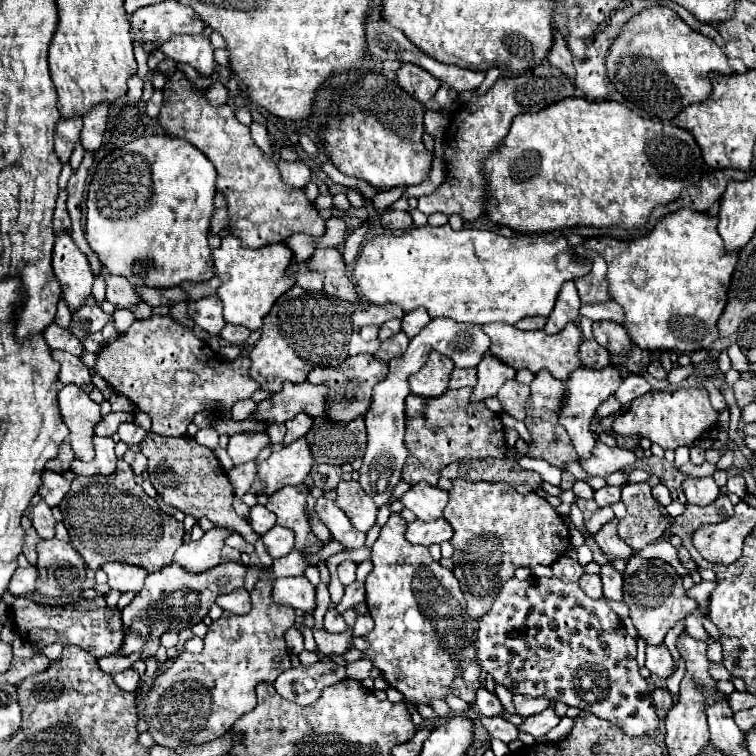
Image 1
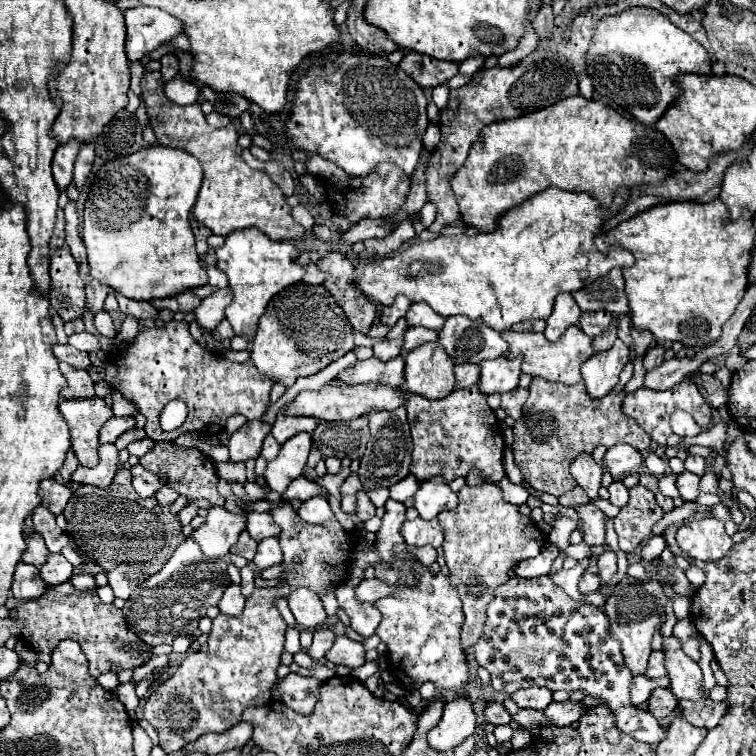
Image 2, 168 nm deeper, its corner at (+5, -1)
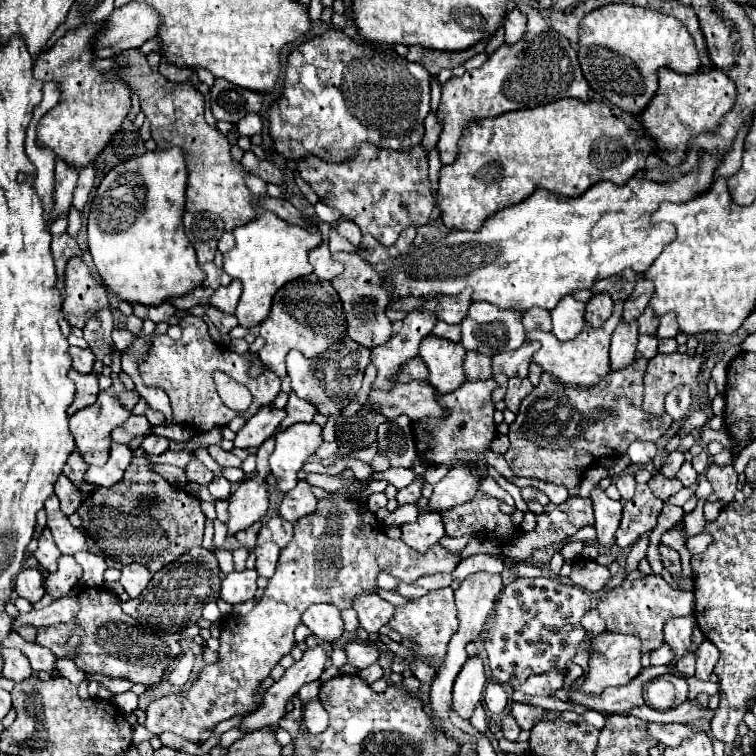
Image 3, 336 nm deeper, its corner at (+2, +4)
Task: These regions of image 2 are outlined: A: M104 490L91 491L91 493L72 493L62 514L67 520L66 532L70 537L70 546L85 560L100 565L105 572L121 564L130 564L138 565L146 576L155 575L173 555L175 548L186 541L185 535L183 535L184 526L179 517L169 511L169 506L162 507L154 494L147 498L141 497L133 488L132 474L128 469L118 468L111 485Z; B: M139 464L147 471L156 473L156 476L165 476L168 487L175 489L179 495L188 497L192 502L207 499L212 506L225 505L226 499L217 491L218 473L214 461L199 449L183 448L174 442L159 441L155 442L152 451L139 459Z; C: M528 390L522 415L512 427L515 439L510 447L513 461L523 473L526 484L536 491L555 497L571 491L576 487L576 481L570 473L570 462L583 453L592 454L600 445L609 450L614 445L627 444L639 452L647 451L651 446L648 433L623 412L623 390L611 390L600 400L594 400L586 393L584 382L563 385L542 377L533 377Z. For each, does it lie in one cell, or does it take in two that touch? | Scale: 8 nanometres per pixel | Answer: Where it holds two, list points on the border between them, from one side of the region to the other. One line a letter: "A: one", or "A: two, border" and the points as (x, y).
A: one
B: one
C: one

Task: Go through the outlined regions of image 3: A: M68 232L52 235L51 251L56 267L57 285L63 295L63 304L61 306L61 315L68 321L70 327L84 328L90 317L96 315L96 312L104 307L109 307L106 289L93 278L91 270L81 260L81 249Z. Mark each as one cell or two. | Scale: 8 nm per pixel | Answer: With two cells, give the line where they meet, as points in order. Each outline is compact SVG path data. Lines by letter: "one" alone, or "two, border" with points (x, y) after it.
A: two, border (79, 255), (74, 255), (65, 263), (62, 291)

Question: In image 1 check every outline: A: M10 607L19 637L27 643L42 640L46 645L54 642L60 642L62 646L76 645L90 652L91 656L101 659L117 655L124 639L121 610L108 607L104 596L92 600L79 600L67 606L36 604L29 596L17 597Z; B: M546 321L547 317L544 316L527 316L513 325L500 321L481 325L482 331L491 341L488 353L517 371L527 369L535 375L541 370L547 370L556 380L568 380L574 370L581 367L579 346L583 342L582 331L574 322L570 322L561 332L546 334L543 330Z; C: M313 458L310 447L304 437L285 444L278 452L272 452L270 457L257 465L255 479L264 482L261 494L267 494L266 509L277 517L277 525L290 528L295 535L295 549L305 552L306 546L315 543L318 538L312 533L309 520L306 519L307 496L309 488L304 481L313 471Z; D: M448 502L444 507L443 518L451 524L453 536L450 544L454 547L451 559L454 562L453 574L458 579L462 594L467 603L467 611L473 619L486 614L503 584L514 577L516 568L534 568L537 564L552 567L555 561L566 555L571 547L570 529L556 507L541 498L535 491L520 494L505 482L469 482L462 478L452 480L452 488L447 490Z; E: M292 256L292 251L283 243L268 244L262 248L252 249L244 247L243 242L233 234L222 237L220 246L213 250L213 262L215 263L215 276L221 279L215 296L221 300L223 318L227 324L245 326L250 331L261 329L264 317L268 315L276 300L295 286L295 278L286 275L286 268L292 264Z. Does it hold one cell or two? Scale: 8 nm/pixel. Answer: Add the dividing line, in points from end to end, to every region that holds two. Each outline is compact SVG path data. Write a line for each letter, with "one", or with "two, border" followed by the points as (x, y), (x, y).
A: one
B: two, border (512, 325), (524, 330), (542, 329)
C: two, border (303, 483), (285, 485), (268, 495)
D: one
E: one

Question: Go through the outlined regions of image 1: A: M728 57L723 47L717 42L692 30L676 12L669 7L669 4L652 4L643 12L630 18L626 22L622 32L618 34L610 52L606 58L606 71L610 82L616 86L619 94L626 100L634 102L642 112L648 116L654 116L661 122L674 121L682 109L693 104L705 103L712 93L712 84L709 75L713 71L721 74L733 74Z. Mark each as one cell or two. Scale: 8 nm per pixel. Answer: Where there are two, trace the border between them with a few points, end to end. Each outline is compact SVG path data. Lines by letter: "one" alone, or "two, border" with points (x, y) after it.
A: one

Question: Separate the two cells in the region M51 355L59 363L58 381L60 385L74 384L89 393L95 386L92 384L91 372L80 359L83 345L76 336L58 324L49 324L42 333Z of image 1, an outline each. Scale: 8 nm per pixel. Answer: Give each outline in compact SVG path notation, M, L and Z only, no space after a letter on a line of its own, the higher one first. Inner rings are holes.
M55 323L49 324L42 336L51 351L63 350L73 354L73 356L82 356L84 350L82 343L66 328Z
M63 350L51 351L51 355L59 363L58 381L60 385L74 384L89 393L95 386L92 384L91 372L79 356L73 356Z

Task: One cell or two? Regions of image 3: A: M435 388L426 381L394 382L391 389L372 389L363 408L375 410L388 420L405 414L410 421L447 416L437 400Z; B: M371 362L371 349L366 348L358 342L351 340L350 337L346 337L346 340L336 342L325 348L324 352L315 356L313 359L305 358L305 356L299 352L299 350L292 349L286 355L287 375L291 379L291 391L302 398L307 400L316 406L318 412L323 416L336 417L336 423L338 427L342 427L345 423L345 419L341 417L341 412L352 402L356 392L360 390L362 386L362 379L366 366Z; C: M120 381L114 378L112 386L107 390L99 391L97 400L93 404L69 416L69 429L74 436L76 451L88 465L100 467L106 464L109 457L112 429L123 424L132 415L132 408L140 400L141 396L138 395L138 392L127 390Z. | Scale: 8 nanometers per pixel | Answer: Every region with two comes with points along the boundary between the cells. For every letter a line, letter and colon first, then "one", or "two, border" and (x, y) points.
A: one
B: one
C: one

